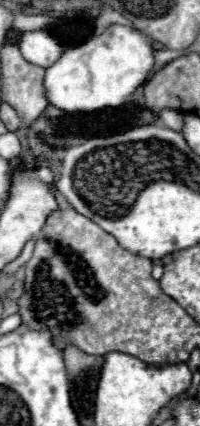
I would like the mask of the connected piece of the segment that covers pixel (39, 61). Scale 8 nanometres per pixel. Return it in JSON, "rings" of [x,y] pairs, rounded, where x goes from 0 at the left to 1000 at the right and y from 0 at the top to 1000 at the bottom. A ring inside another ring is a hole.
{"rings":[[[170,70],[120,75],[120,85],[100,89],[100,122],[150,150],[240,160],[300,136],[310,108],[230,70]]]}

